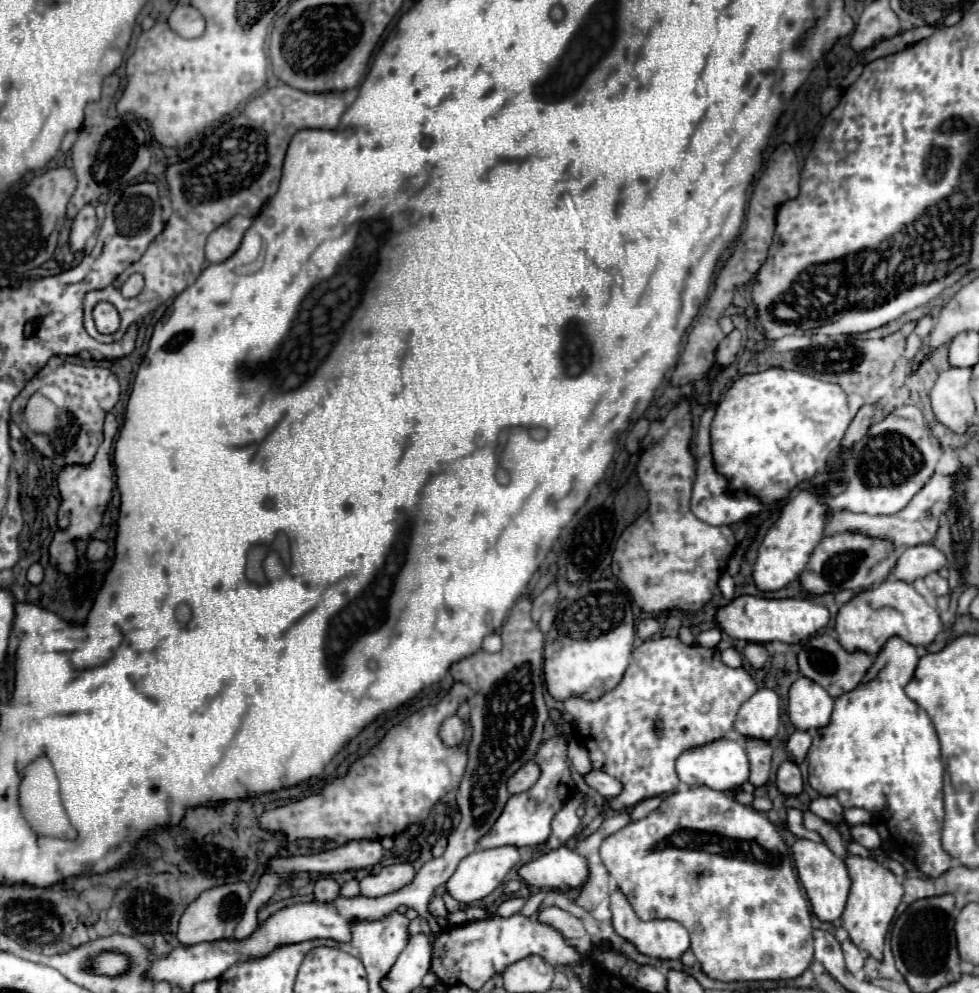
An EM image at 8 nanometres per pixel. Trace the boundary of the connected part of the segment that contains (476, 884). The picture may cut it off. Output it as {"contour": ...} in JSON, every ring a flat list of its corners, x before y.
{"contour":[[496,847,496,849,478,849,474,853,470,853,468,857,464,857,464,861,460,861,458,869,454,871,454,875,450,877,450,881,446,883,446,891,460,903,472,903,472,901,480,901,486,895,490,895,494,889,498,889,500,885,504,885,504,877,510,873,512,867,516,867,520,861,520,851,518,847]]}

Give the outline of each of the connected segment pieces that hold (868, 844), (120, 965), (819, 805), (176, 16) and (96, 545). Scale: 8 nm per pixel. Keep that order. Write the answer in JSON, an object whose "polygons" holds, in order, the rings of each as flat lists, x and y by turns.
{"polygons":[[[850,825,850,837,852,837,852,841,860,843,866,849,876,849,882,843,880,841,880,835,870,825,854,825,854,827]],[[102,953,96,959,96,971,104,973,104,975,118,975,122,971,128,969,128,959,124,955,116,955,116,953]],[[818,797,810,803,810,811,814,815,818,815,820,819,828,821,828,823,834,823,834,825,840,825,840,823,846,823,844,819,844,809,842,805,836,801,836,797]],[[178,5,168,17,168,25,172,31,176,31,178,35,182,35,186,39,200,37,206,29,206,21,204,21,202,13,198,9,194,9,192,5]],[[90,541,86,547,86,557,100,561,106,557,106,551,108,551,108,545,104,541]]]}

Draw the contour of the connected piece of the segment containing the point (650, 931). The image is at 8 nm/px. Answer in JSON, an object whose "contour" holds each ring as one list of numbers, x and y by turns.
{"contour":[[614,891,610,895,610,909,612,909,612,923,614,923,616,933,620,937,624,937,626,941,630,941,640,953,644,953,648,957,656,957,656,959,680,959,690,949,688,931,678,921,670,921,670,919,642,921,642,919,638,919,634,909,630,907,628,899,620,891]]}

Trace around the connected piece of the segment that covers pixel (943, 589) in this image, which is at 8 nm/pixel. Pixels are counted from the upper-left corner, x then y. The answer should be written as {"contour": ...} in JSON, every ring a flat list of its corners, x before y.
{"contour":[[932,573,928,577,924,577,924,583,928,585,928,589,936,595,936,597,942,597,942,595,948,595,950,589,948,589,948,581,944,577,940,577,938,573]]}

